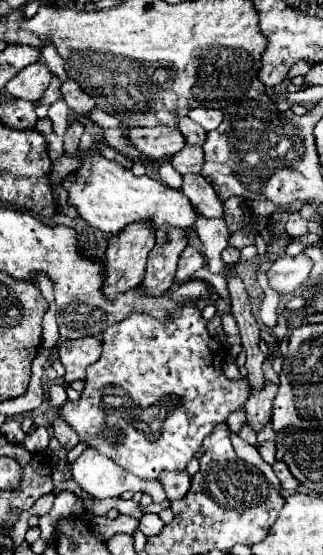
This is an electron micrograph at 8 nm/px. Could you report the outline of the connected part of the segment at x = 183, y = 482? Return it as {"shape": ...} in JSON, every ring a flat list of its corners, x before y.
{"shape":[[186,469,182,473,166,471,166,473,162,473,162,477,158,477,158,481,166,489,166,495,168,495,170,501,182,499,186,495,186,491,190,489,190,475,188,475]]}

